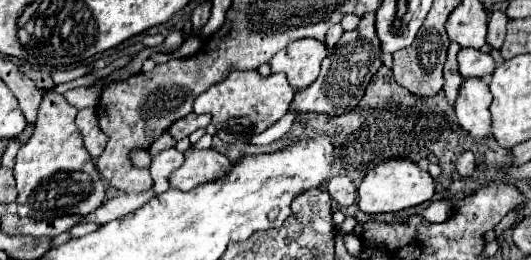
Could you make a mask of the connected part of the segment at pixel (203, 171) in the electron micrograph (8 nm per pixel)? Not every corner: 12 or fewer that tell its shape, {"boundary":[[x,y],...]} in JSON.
{"boundary":[[189,148],[171,188],[193,190],[233,168],[213,148]]}

